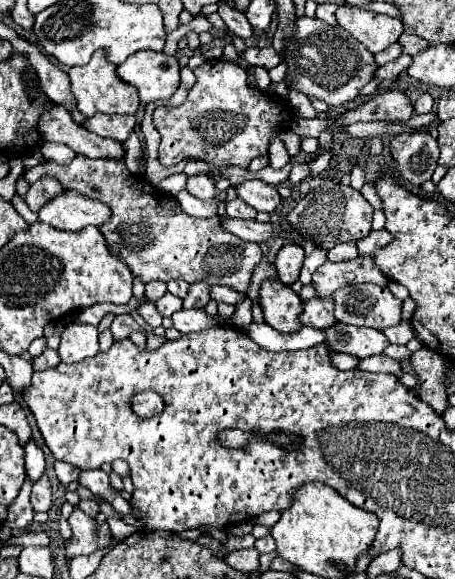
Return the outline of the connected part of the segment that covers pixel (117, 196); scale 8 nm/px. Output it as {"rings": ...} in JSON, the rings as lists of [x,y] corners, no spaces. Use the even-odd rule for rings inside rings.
{"rings":[[[77,155],[69,165],[47,161],[23,173],[29,183],[43,175],[53,175],[59,183],[71,183],[73,189],[109,205],[111,219],[107,219],[99,231],[107,239],[109,251],[119,255],[119,259],[131,267],[131,275],[139,277],[143,283],[153,279],[183,279],[187,283],[205,281],[207,285],[227,285],[241,293],[247,291],[251,275],[261,261],[259,245],[231,235],[219,225],[217,217],[195,219],[187,213],[175,213],[173,195],[157,189],[143,177],[129,173],[123,159],[89,159]]]}

